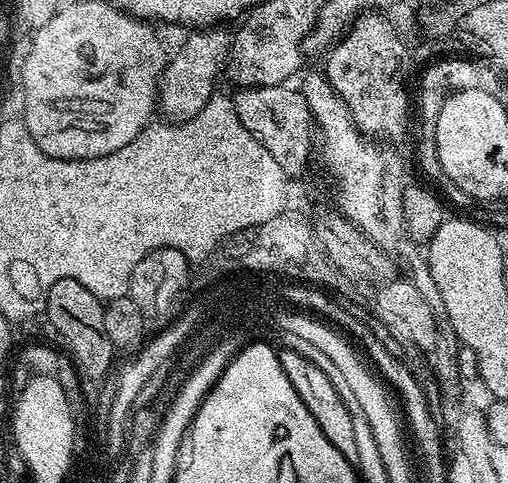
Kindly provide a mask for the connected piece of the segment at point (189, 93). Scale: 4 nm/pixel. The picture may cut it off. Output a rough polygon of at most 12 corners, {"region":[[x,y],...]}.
{"region":[[231,32],[190,33],[169,56],[157,102],[167,120],[215,94]]}

